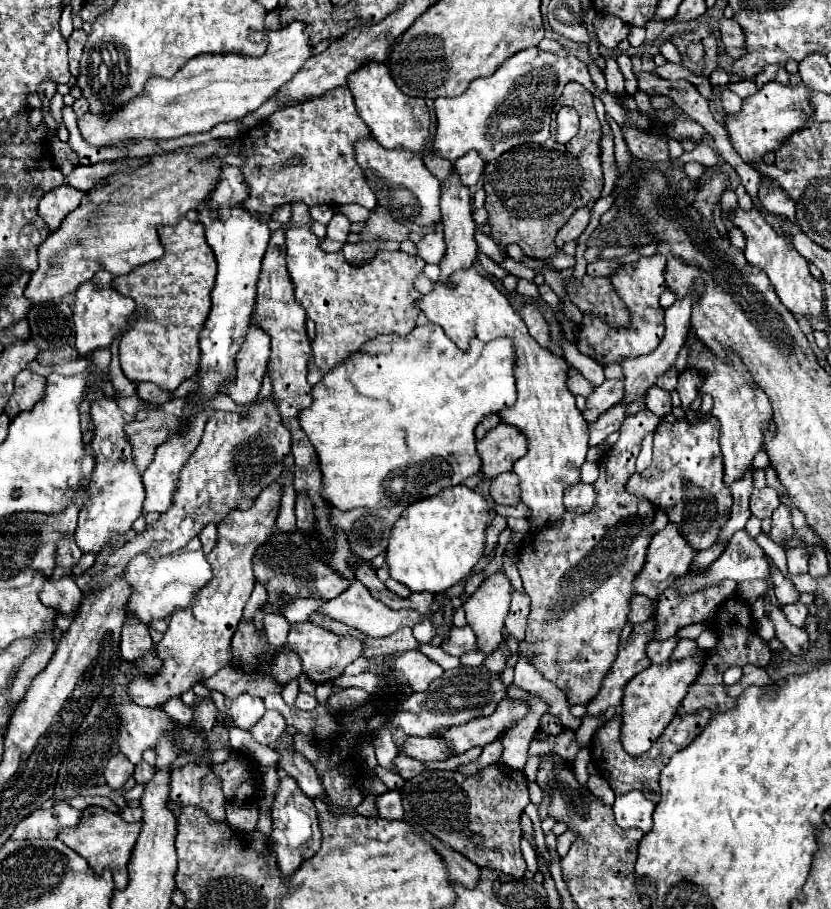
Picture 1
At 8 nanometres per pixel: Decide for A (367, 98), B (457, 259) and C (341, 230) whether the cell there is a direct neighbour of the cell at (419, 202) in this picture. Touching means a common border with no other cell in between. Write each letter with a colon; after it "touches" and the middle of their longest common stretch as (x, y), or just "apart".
A: touches (395, 148)
B: touches (439, 203)
C: apart

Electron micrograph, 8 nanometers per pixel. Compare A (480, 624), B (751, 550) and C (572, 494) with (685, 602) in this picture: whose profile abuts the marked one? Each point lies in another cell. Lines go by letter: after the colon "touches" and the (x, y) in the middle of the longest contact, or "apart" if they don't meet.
A: apart
B: touches (704, 586)
C: apart

